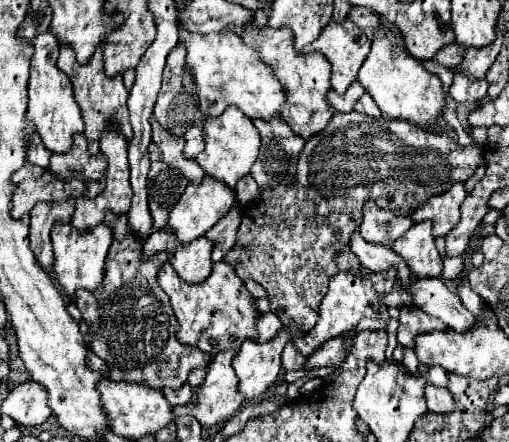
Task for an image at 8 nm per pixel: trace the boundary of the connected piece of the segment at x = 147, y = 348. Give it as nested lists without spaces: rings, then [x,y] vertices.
[[[106,215],[106,223],[112,227],[106,283],[94,293],[78,291],[76,295],[76,305],[88,323],[88,333],[92,333],[90,349],[106,361],[110,379],[114,381],[136,381],[150,389],[178,389],[182,383],[186,383],[192,369],[208,367],[210,357],[204,351],[182,345],[176,339],[178,321],[166,293],[156,283],[156,261],[140,261],[142,247],[134,247],[134,239],[130,239],[130,229],[126,227],[126,217],[118,219]]]

